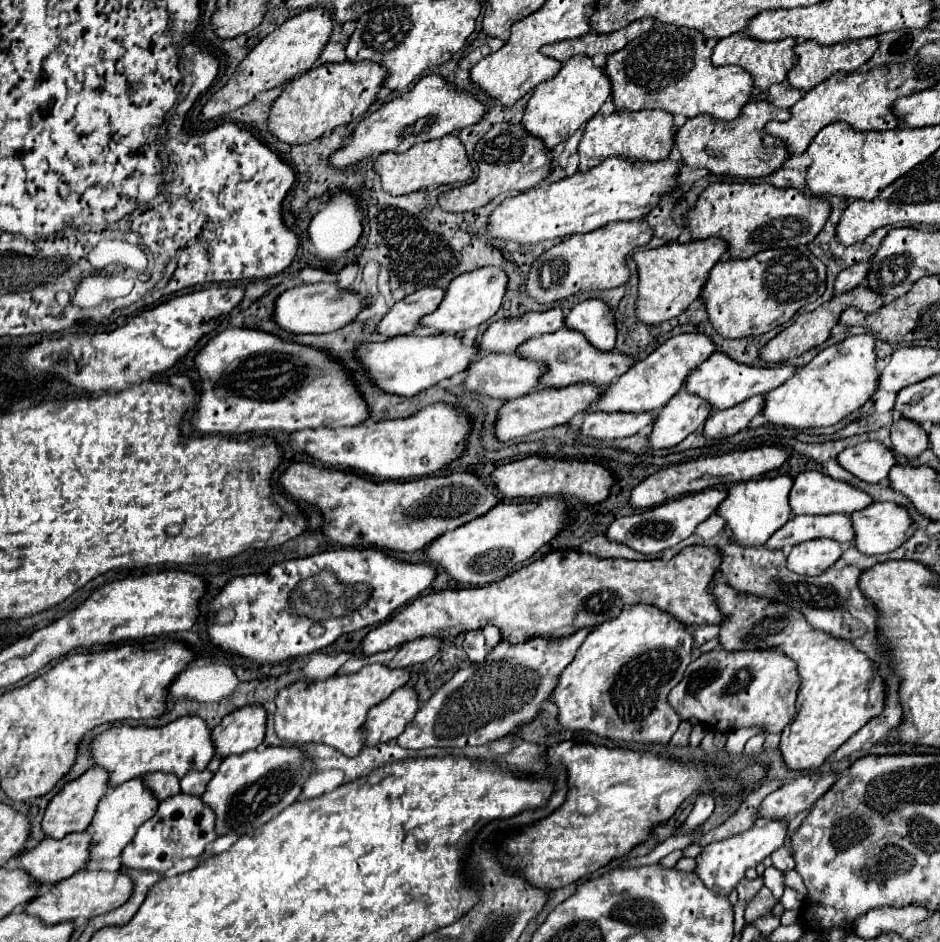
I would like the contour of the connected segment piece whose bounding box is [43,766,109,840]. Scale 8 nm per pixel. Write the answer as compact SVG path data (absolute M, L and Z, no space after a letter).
M101 766L91 768L77 780L67 782L65 788L47 806L47 812L43 816L43 832L57 840L61 840L63 836L73 834L73 832L85 832L95 816L99 800L105 796L107 790L109 790L109 776L105 774L105 768L101 768Z

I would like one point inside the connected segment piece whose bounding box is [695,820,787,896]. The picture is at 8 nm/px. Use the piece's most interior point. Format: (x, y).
(721, 865)

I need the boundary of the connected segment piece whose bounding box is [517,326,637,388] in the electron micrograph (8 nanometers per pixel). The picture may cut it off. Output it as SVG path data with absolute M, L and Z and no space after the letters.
M567 326L559 328L557 332L551 334L543 334L537 338L527 340L525 344L519 346L517 350L521 356L529 356L531 360L539 360L539 362L547 362L547 374L541 378L541 386L543 388L563 388L569 384L577 384L577 382L593 382L599 386L607 386L609 382L617 380L621 374L625 374L637 360L633 356L625 356L621 352L601 352L595 346L591 346L585 336L581 336L581 332L571 330Z

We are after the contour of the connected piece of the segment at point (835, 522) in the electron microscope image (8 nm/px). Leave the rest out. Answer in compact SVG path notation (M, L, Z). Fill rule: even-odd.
M829 514L829 516L793 516L783 528L779 528L767 548L791 548L807 540L831 538L837 542L853 542L853 522L847 514Z

